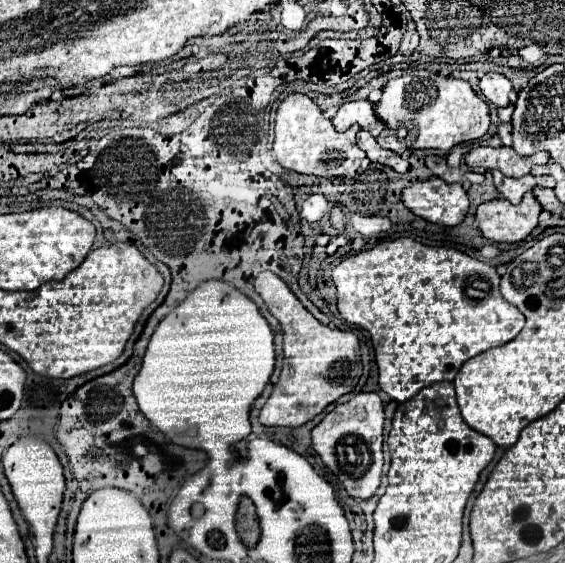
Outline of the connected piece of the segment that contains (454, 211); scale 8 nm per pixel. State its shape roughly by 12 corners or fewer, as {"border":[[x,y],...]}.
{"border":[[414,182],[402,202],[440,226],[462,224],[470,204],[462,184]]}

